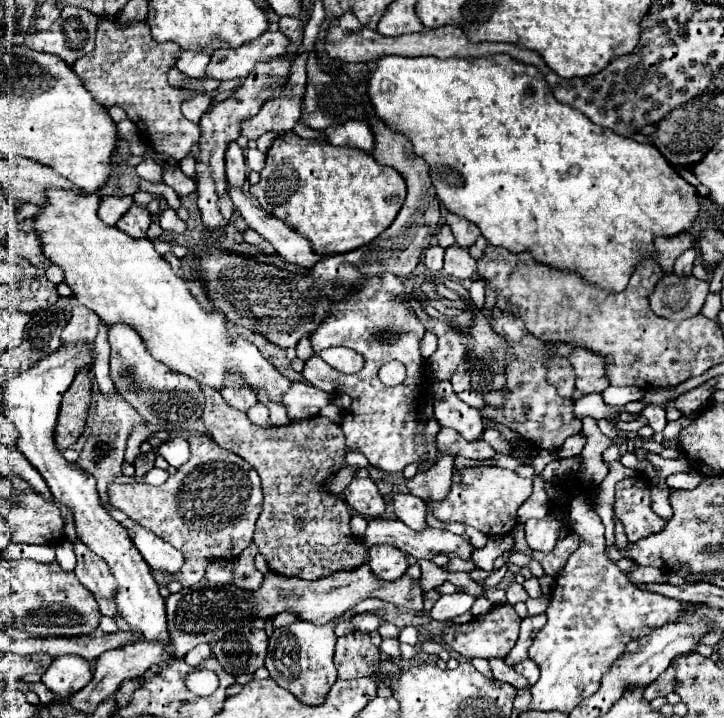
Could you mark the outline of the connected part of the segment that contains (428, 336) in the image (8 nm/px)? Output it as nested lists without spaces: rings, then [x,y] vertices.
[[[425,332],[420,344],[420,350],[425,360],[427,360],[437,350],[437,337],[433,332]]]

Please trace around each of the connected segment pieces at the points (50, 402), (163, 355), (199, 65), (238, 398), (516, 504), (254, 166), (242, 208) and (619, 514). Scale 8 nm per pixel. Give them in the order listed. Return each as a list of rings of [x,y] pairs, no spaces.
[[[78,342],[78,344],[60,346],[58,350],[50,352],[46,358],[38,360],[38,364],[34,364],[32,368],[22,372],[20,376],[12,378],[4,386],[2,414],[14,422],[18,436],[20,436],[18,450],[28,458],[28,462],[46,480],[54,502],[62,504],[66,510],[72,512],[78,538],[96,556],[100,556],[108,564],[112,576],[118,582],[118,590],[114,594],[114,600],[116,600],[120,616],[130,624],[130,628],[140,630],[146,640],[166,640],[168,628],[166,628],[164,598],[158,592],[158,584],[152,578],[148,564],[144,564],[144,558],[134,548],[128,532],[102,506],[98,490],[96,490],[96,480],[92,480],[92,476],[88,476],[76,464],[66,462],[64,456],[60,454],[60,450],[54,446],[54,426],[56,426],[62,394],[72,384],[76,372],[82,368],[88,368],[92,364],[94,364],[94,346],[92,344]]]
[[[50,188],[48,204],[44,206],[44,212],[36,216],[36,230],[42,236],[44,254],[48,254],[48,260],[52,264],[64,270],[66,284],[72,288],[78,302],[90,308],[92,312],[96,312],[108,326],[126,324],[134,328],[144,340],[148,352],[156,360],[164,362],[170,370],[186,374],[194,378],[198,384],[206,384],[216,390],[224,388],[226,378],[230,374],[238,374],[256,394],[264,390],[270,402],[284,406],[282,396],[292,384],[290,378],[286,378],[280,370],[276,370],[260,354],[260,350],[244,336],[236,336],[234,340],[230,340],[226,318],[220,312],[206,312],[202,308],[202,304],[188,290],[188,282],[174,274],[170,264],[162,260],[162,256],[154,250],[154,244],[148,242],[148,238],[130,238],[116,226],[104,226],[96,214],[98,204],[100,204],[100,196],[96,194],[80,196],[68,190]]]
[[[184,51],[176,60],[176,68],[190,78],[204,78],[210,56],[203,52]]]
[[[232,376],[232,384],[228,384],[228,388],[224,388],[224,392],[220,392],[220,394],[228,406],[232,406],[240,412],[248,412],[258,402],[256,394],[248,392],[248,388],[244,388],[244,384],[240,384],[240,380],[236,380],[236,376]]]
[[[472,466],[460,472],[454,470],[452,490],[444,502],[428,502],[434,516],[446,522],[464,522],[484,532],[486,536],[508,534],[516,524],[516,510],[532,496],[532,480],[518,476],[514,470],[498,466]]]
[[[254,148],[254,150],[246,150],[246,164],[248,164],[248,168],[250,170],[256,170],[256,172],[260,172],[262,168],[264,168],[264,154],[258,150],[258,148]]]
[[[228,184],[226,192],[234,204],[234,210],[244,218],[244,222],[252,230],[256,230],[264,240],[268,240],[274,246],[274,250],[282,254],[288,262],[300,264],[304,268],[312,268],[312,264],[320,260],[320,256],[312,250],[306,238],[298,236],[286,222],[276,220],[262,208],[256,208],[240,188],[232,188]]]
[[[640,474],[624,478],[616,484],[614,516],[622,522],[630,542],[656,534],[668,524],[652,510],[652,490]]]

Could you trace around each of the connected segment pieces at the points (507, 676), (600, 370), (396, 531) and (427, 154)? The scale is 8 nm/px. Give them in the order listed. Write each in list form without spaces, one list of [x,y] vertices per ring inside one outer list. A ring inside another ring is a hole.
[[[488,658],[488,664],[490,664],[490,670],[492,670],[492,674],[494,674],[496,680],[508,682],[508,684],[512,684],[514,688],[526,686],[526,678],[520,676],[518,672],[514,672],[514,668],[508,666],[502,658]]]
[[[574,348],[574,352],[568,356],[568,362],[574,368],[576,388],[580,392],[604,392],[610,386],[604,378],[604,358],[598,354],[584,348]]]
[[[374,518],[368,522],[368,528],[366,528],[366,536],[364,536],[364,544],[368,544],[366,548],[374,546],[374,544],[390,544],[390,546],[396,546],[400,548],[402,552],[408,552],[416,558],[426,558],[430,560],[432,556],[436,554],[446,554],[448,558],[462,558],[462,560],[470,560],[472,558],[472,552],[476,550],[472,546],[472,542],[464,540],[464,536],[458,536],[458,534],[452,534],[452,532],[446,532],[446,530],[440,530],[440,528],[432,528],[432,526],[426,526],[424,530],[420,532],[414,532],[412,528],[408,528],[402,520],[388,520],[388,518]]]
[[[496,54],[488,58],[476,58],[476,60],[466,60],[466,58],[404,58],[404,56],[382,56],[374,62],[368,64],[370,74],[368,74],[368,98],[370,104],[376,112],[376,116],[388,124],[390,130],[404,134],[414,148],[414,154],[424,158],[426,164],[430,166],[430,176],[432,184],[436,188],[438,200],[448,208],[450,214],[456,214],[460,218],[466,218],[474,222],[482,236],[492,244],[492,246],[504,246],[510,252],[522,252],[530,250],[534,258],[540,262],[546,262],[556,268],[566,268],[566,270],[576,270],[584,278],[588,278],[592,284],[618,292],[624,290],[630,274],[634,272],[634,264],[638,264],[640,258],[650,256],[654,250],[652,238],[654,236],[674,236],[678,232],[684,232],[690,228],[698,214],[698,194],[692,184],[688,184],[668,162],[666,158],[658,152],[656,146],[652,144],[638,144],[632,138],[624,138],[614,134],[608,128],[596,126],[588,116],[582,112],[576,112],[568,104],[560,104],[554,96],[548,84],[544,84],[544,78],[540,78],[540,72],[528,64],[520,64],[512,60],[506,54]]]

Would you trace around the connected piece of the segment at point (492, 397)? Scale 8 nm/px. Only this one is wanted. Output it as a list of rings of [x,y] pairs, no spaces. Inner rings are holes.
[[[500,388],[500,390],[492,390],[492,392],[486,392],[484,394],[484,402],[488,404],[488,406],[500,406],[500,408],[504,408],[504,404],[506,404],[506,396],[504,396],[504,392],[502,392],[504,388]]]

